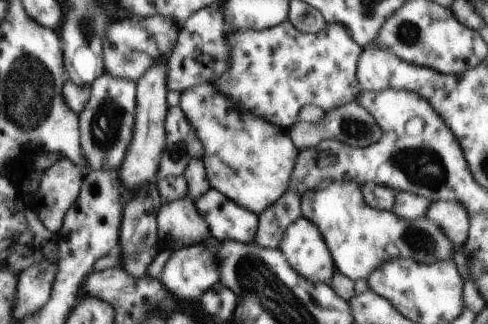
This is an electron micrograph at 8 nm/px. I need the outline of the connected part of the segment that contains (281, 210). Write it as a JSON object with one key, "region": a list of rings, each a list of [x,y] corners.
{"region":[[[285,191],[283,196],[258,214],[258,229],[254,242],[268,249],[277,249],[287,227],[302,216],[301,198],[297,191]]]}

